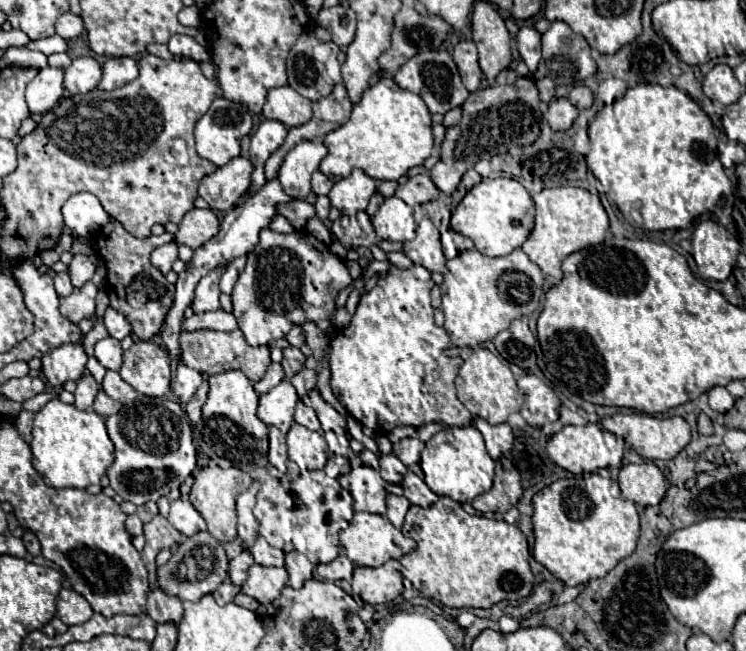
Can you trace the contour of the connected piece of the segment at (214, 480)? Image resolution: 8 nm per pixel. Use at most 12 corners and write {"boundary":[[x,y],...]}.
{"boundary":[[216,463],[194,475],[190,503],[208,533],[236,539],[236,497],[252,477]]}

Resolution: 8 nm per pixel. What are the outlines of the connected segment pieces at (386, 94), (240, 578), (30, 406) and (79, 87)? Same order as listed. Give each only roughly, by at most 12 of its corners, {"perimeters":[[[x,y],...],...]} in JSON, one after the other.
{"perimeters":[[[380,77],[320,171],[398,181],[432,155],[426,103]],[[242,551],[230,561],[230,579],[242,585],[248,577],[254,557]],[[39,393],[23,403],[22,410],[38,412],[53,395]],[[78,57],[64,71],[72,95],[92,91],[102,67],[92,57]]]}

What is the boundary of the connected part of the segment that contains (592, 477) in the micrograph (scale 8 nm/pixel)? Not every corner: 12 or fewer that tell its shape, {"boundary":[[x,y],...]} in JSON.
{"boundary":[[598,473],[532,497],[534,559],[570,587],[640,537],[636,505]]}

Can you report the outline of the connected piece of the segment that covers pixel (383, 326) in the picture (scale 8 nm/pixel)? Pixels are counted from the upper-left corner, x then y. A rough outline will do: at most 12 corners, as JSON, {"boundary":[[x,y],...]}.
{"boundary":[[422,265],[378,277],[330,341],[362,425],[468,427],[462,357]]}

